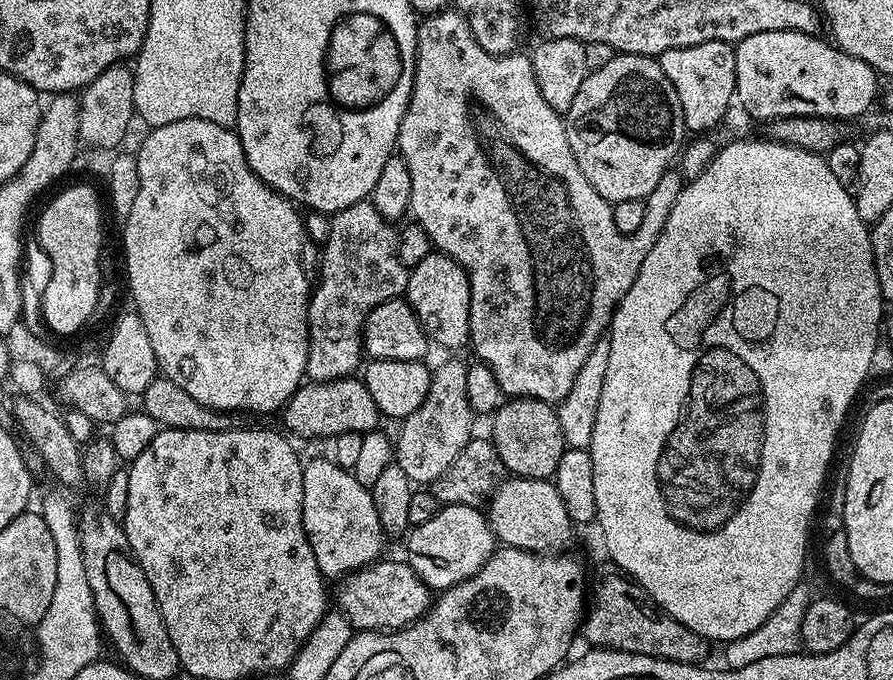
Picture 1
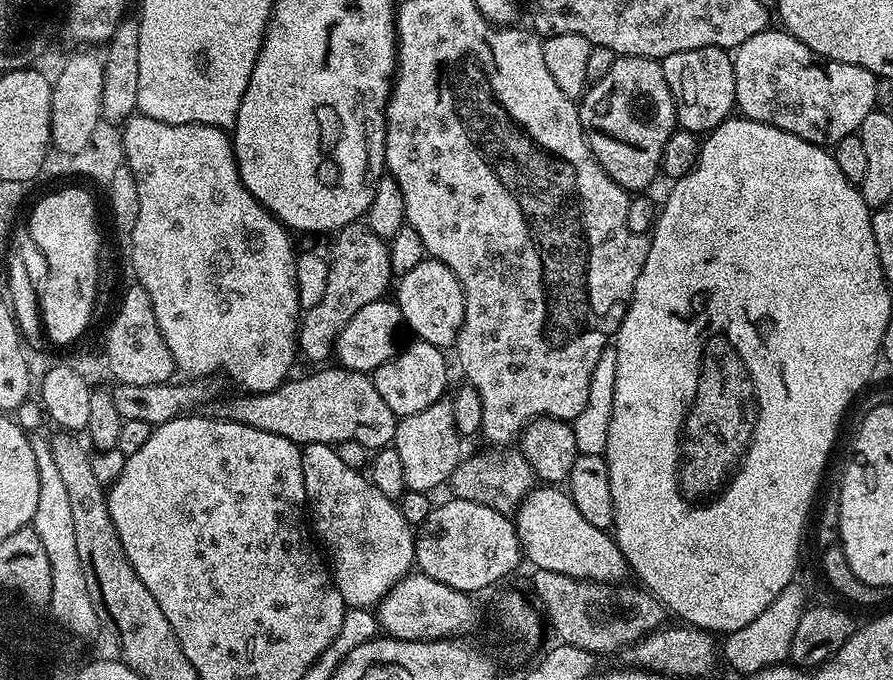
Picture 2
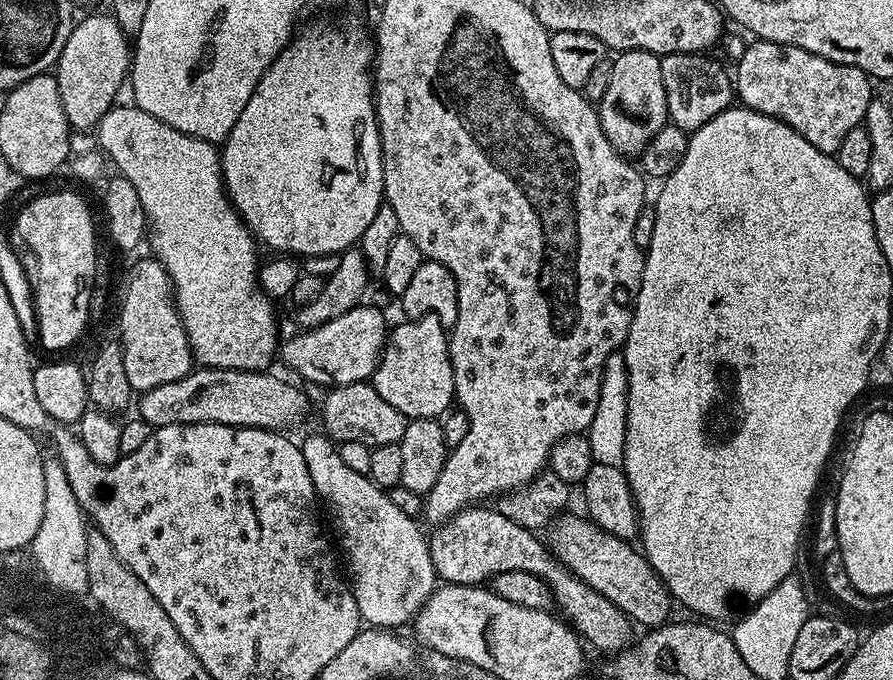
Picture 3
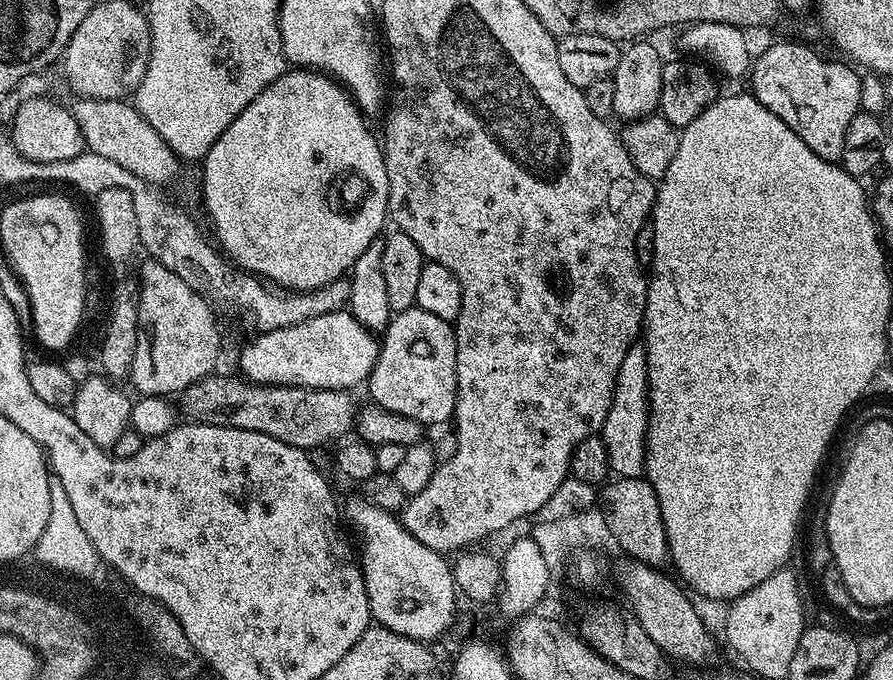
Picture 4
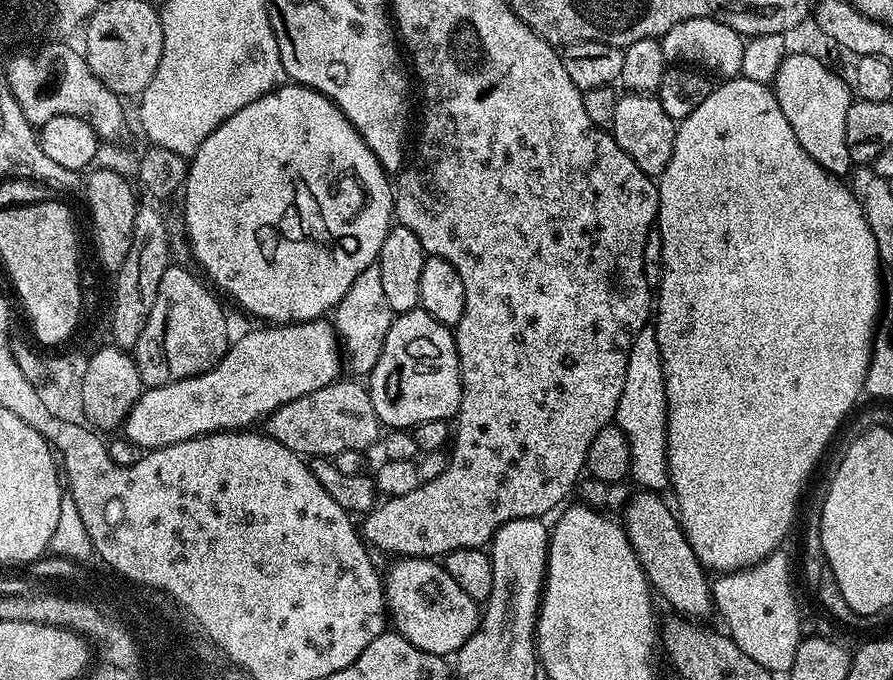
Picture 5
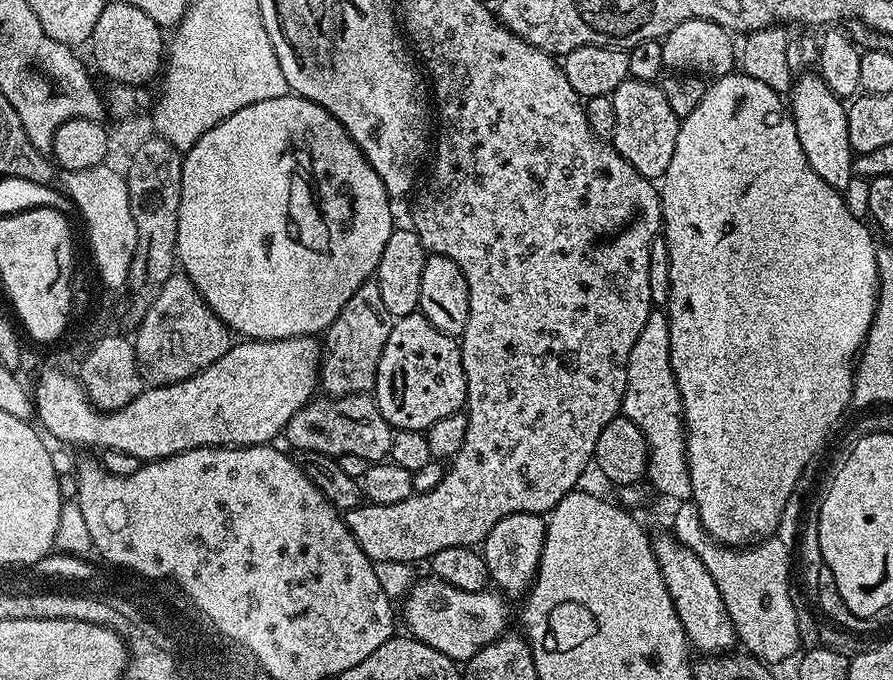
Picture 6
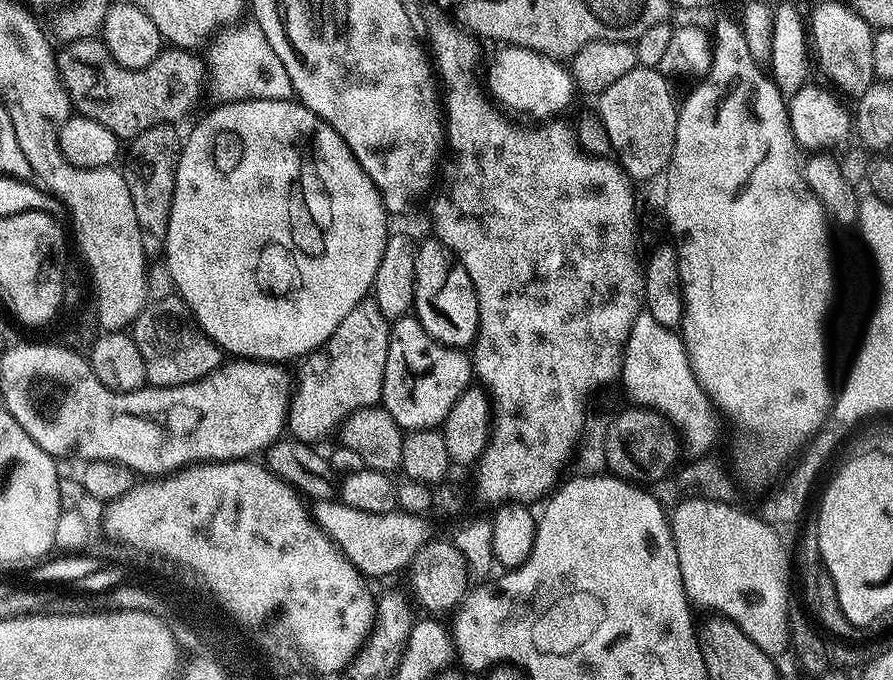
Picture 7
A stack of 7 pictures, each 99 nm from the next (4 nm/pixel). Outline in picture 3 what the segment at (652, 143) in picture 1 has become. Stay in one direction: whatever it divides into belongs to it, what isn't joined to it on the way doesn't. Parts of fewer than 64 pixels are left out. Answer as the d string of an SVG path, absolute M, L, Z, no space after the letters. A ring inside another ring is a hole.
M646 50L621 52L612 60L610 86L598 105L600 125L614 150L629 158L641 155L644 148L669 123L666 86L662 86L660 57Z

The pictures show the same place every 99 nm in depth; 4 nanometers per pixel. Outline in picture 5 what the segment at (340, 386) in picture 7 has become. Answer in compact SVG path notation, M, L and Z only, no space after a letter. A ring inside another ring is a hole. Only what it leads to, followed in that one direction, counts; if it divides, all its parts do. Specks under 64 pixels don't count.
M379 263L371 264L362 270L358 278L354 278L354 286L346 290L346 294L334 309L334 327L342 345L346 364L353 368L355 375L367 377L378 362L378 354L382 354L382 346L386 346L386 334L390 334L390 326L394 314L390 310L390 301L382 287L382 274Z

